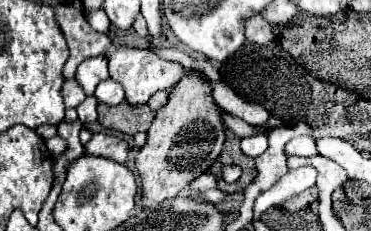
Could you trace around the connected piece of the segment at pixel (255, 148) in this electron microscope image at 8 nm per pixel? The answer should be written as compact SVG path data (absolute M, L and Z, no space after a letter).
M256 134L256 136L250 136L250 138L244 138L242 140L242 152L250 158L256 158L260 156L266 148L268 148L268 138L264 134Z

